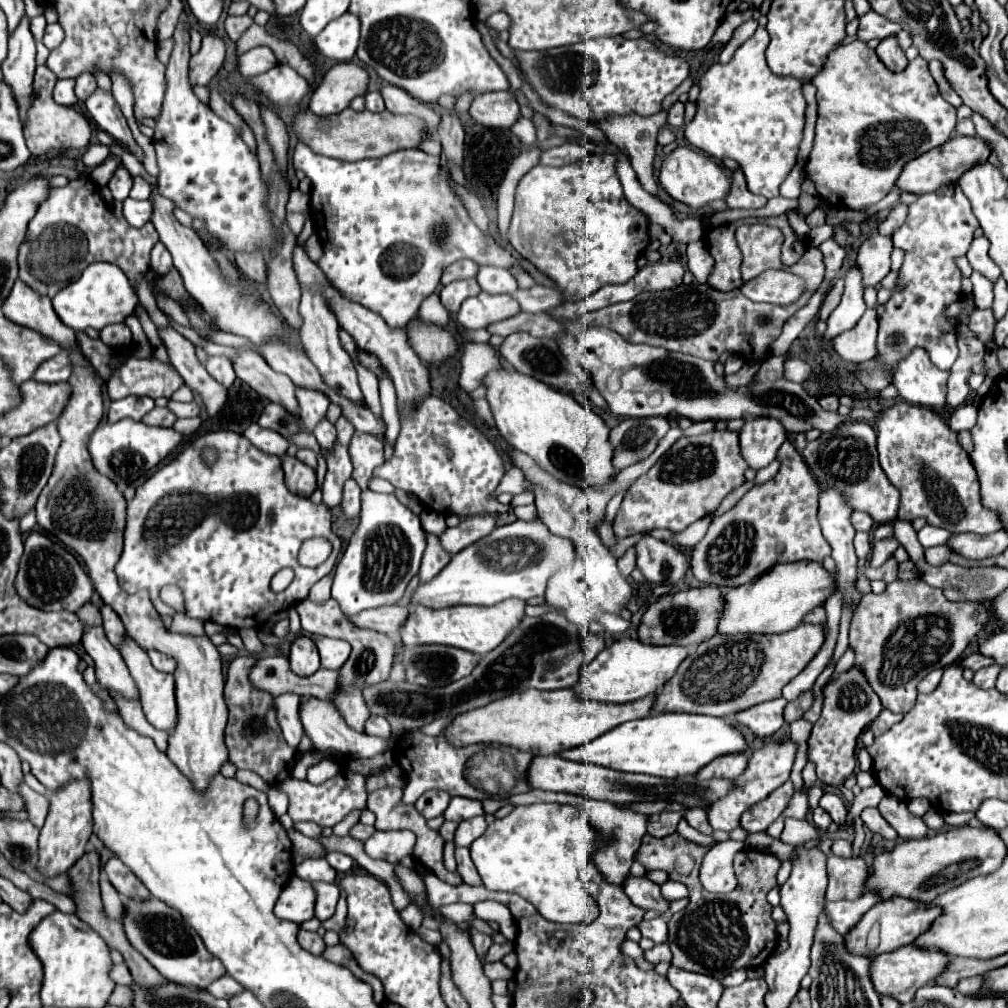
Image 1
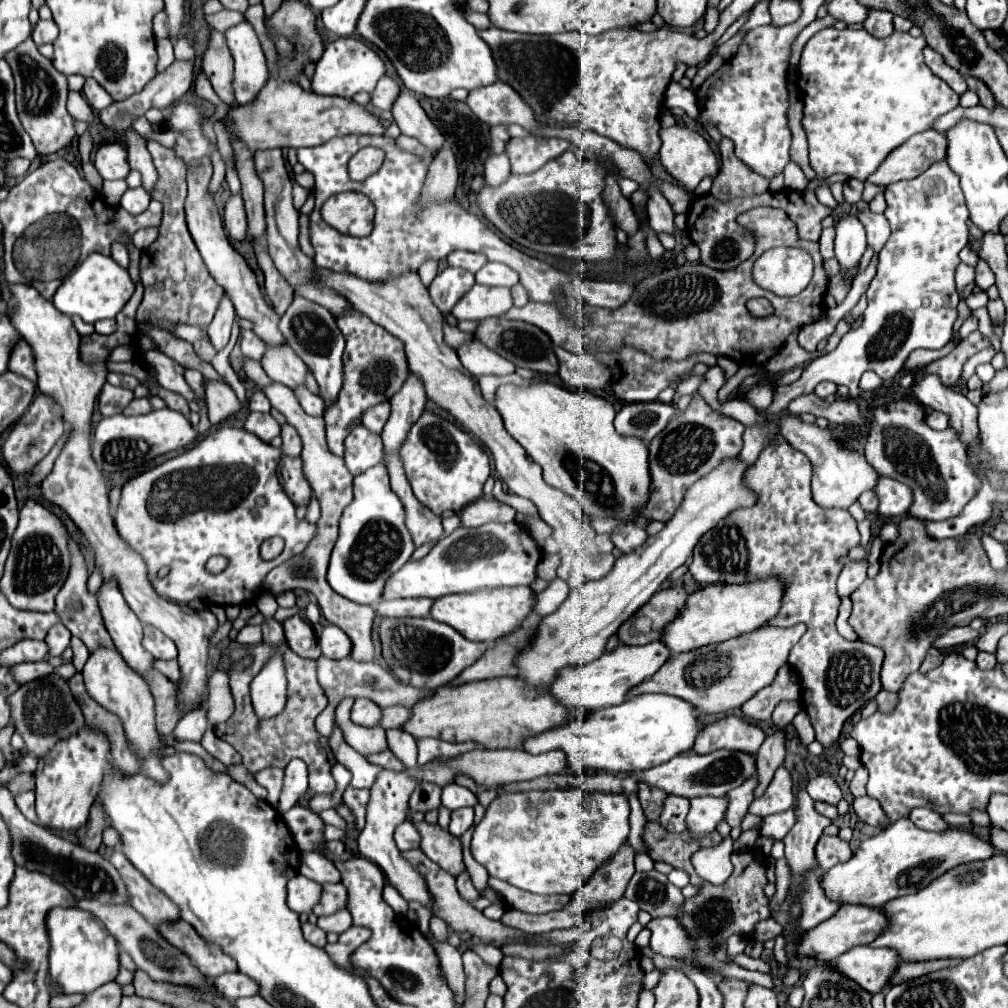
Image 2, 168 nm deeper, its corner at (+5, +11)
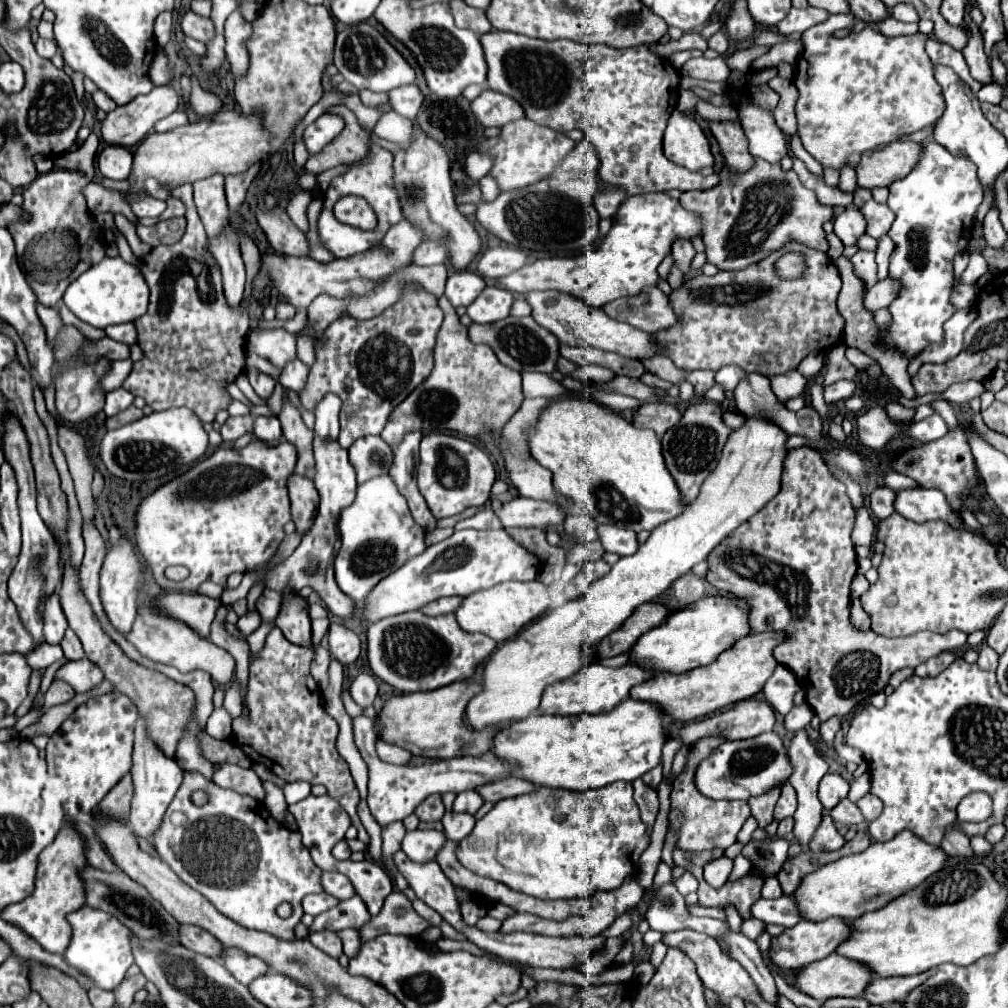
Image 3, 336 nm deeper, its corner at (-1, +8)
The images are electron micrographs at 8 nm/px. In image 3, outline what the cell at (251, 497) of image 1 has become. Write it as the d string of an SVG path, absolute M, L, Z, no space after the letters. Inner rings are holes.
M281 441L275 447L267 447L265 443L249 443L241 451L221 447L185 475L165 483L155 493L151 493L137 511L135 543L145 565L151 569L155 583L165 591L195 593L197 587L207 579L225 587L227 575L233 571L245 573L265 565L277 553L277 547L285 537L283 525L291 521L287 481L295 473L295 463L297 449L289 441ZM171 565L185 565L189 569L189 577L183 581L167 579L165 569Z

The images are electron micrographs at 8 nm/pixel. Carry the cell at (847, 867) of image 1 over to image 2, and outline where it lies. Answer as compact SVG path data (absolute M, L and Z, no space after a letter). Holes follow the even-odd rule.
M821 836L821 840L817 842L817 862L823 874L835 864L847 862L851 856L853 856L853 850L839 836Z

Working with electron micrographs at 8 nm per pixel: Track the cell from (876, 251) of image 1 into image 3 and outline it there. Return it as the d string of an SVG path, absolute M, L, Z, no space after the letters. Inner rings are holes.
M869 199L863 207L861 207L861 213L867 221L867 229L865 233L879 239L881 235L885 235L895 219L895 213L885 205L885 203L877 203L875 199Z

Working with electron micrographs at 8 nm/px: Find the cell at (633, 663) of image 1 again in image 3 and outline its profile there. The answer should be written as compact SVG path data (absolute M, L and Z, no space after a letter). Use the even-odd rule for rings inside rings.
M589 663L585 665L575 677L563 679L561 683L553 683L545 687L539 711L549 715L579 715L579 713L603 713L621 703L627 697L627 691L635 683L643 683L645 679L653 677L649 671L643 671L639 665L627 663L625 667L613 669L605 667L601 663Z

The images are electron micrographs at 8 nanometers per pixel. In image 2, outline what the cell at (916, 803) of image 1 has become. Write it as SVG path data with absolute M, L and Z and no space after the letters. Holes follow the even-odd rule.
M903 816L897 822L893 822L889 828L885 828L881 834L861 842L861 846L857 848L857 852L853 854L853 858L849 862L833 866L823 876L823 888L825 888L825 894L831 894L833 900L837 900L841 904L847 902L847 904L883 906L893 898L907 896L907 894L913 894L913 892L929 886L935 878L939 878L941 874L949 872L951 868L955 868L959 864L967 864L967 862L975 862L975 860L987 860L993 854L995 854L995 846L991 842L987 842L985 838L981 838L979 834L975 834L973 830L947 828L943 832L927 832L927 830L919 830L907 816Z

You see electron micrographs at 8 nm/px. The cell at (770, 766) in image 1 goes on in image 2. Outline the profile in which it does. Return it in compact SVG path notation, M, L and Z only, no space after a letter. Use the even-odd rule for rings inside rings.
M753 774L741 786L733 788L733 792L727 794L729 806L727 806L727 812L725 812L725 822L731 828L739 826L741 818L747 814L749 804L755 800L755 788L757 788L757 784L759 784L759 778L757 778L757 774Z

